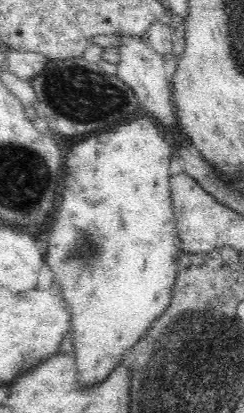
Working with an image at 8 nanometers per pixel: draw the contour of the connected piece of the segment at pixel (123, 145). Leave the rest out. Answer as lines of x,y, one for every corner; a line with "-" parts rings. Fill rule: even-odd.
141,116
110,131
89,136
69,148
67,160
65,160
67,176
65,176
65,186
61,192
61,206
57,210
57,218
49,232
49,240
47,240
49,248
45,246
47,254
44,254
45,264
53,270
55,280
61,284
63,298
71,308
71,336
73,336
73,344
75,344
75,356
77,356
75,360
77,360
77,374
79,374
81,386
93,386
97,382
105,382
109,378
109,374
115,370
115,366
119,366
119,360
123,360
123,352
129,346
133,346
141,336
145,336
151,323
160,314
163,314
170,301
172,286
179,271
177,269
178,256
183,252
182,242
177,234
170,191
169,161
172,150
165,136
161,134
160,126
157,123
153,124
148,117
-
83,246
87,246
89,250
81,254

